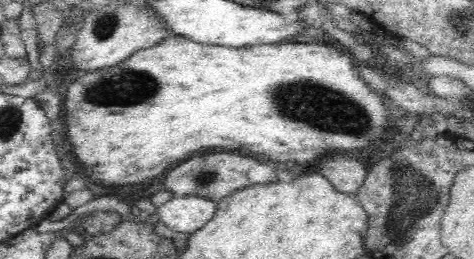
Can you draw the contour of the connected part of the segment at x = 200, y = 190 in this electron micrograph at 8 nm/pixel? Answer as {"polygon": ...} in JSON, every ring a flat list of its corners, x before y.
{"polygon":[[206,154,206,156,196,156,192,160,182,162,176,166,172,172,166,176,166,188,174,192,174,196,199,196,218,203,224,196,250,186,250,184,260,184,260,182,270,182,276,180,274,170,268,164,262,164,254,158,240,156,240,154]]}

